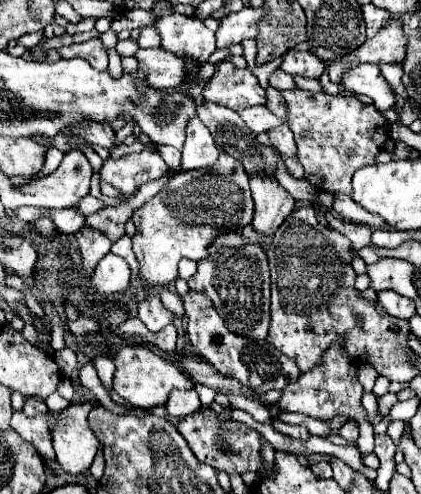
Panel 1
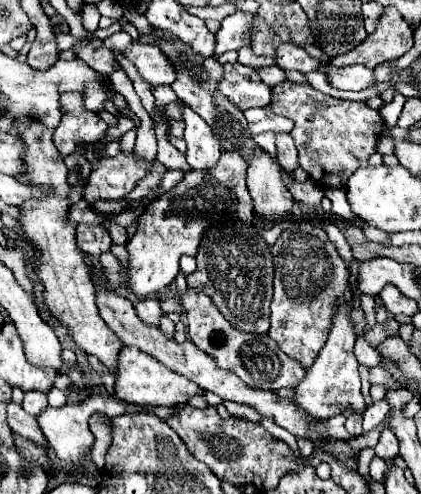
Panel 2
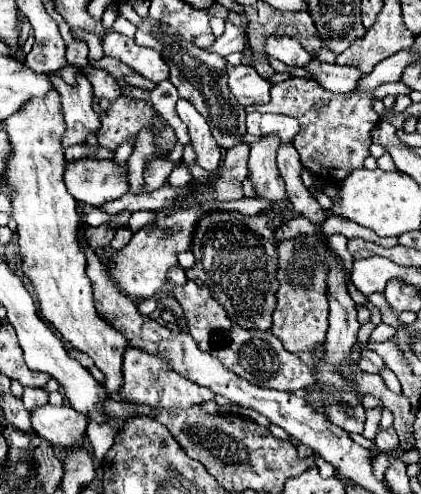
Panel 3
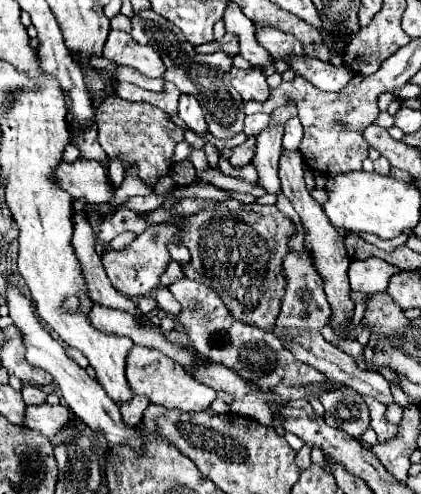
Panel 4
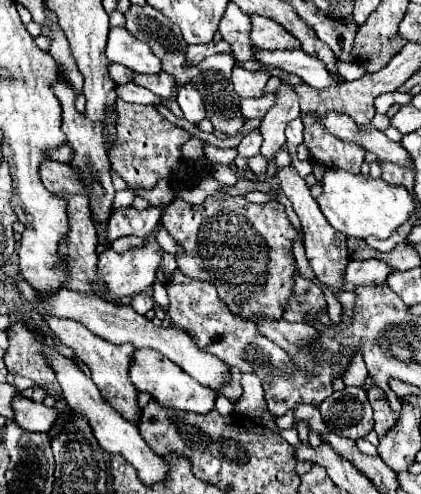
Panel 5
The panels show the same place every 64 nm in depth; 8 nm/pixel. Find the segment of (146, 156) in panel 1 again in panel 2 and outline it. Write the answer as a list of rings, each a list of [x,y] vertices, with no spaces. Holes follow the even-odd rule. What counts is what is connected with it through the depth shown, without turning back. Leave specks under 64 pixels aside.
[[[118,154],[114,158],[100,158],[90,166],[92,172],[84,180],[82,198],[96,202],[126,198],[138,180],[148,174],[152,162],[138,160],[134,154]]]

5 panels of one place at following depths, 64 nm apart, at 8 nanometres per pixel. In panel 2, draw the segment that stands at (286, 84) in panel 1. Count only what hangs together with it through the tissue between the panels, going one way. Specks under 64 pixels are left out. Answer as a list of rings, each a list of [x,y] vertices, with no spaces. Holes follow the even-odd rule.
[[[266,66],[260,72],[260,78],[268,84],[268,86],[276,86],[280,82],[284,82],[284,72],[278,66]]]

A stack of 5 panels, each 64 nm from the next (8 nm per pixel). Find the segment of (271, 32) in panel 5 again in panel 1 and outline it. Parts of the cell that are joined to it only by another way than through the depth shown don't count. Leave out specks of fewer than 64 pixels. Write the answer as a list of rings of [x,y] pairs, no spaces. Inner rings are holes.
[[[288,50],[284,56],[282,56],[282,64],[280,68],[288,74],[300,74],[300,76],[306,76],[306,78],[320,78],[326,64],[314,56],[312,52],[300,52],[300,50]]]

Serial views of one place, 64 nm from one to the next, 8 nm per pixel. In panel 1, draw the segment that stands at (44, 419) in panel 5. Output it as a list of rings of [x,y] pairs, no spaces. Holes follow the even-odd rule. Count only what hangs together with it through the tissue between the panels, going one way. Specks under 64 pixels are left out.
[[[186,390],[186,392],[172,392],[166,404],[168,416],[186,416],[196,410],[200,410],[200,398],[196,390]],[[98,400],[72,404],[60,412],[60,418],[50,424],[56,460],[70,474],[80,474],[90,468],[99,440],[88,426],[88,412]]]

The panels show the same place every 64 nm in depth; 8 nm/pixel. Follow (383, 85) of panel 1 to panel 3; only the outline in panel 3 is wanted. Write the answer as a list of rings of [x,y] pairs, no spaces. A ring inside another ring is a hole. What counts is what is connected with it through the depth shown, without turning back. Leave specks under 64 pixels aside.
[[[320,60],[308,62],[304,70],[326,90],[330,92],[352,92],[358,86],[358,80],[362,78],[362,72],[352,66],[338,66],[338,64],[326,64]]]

